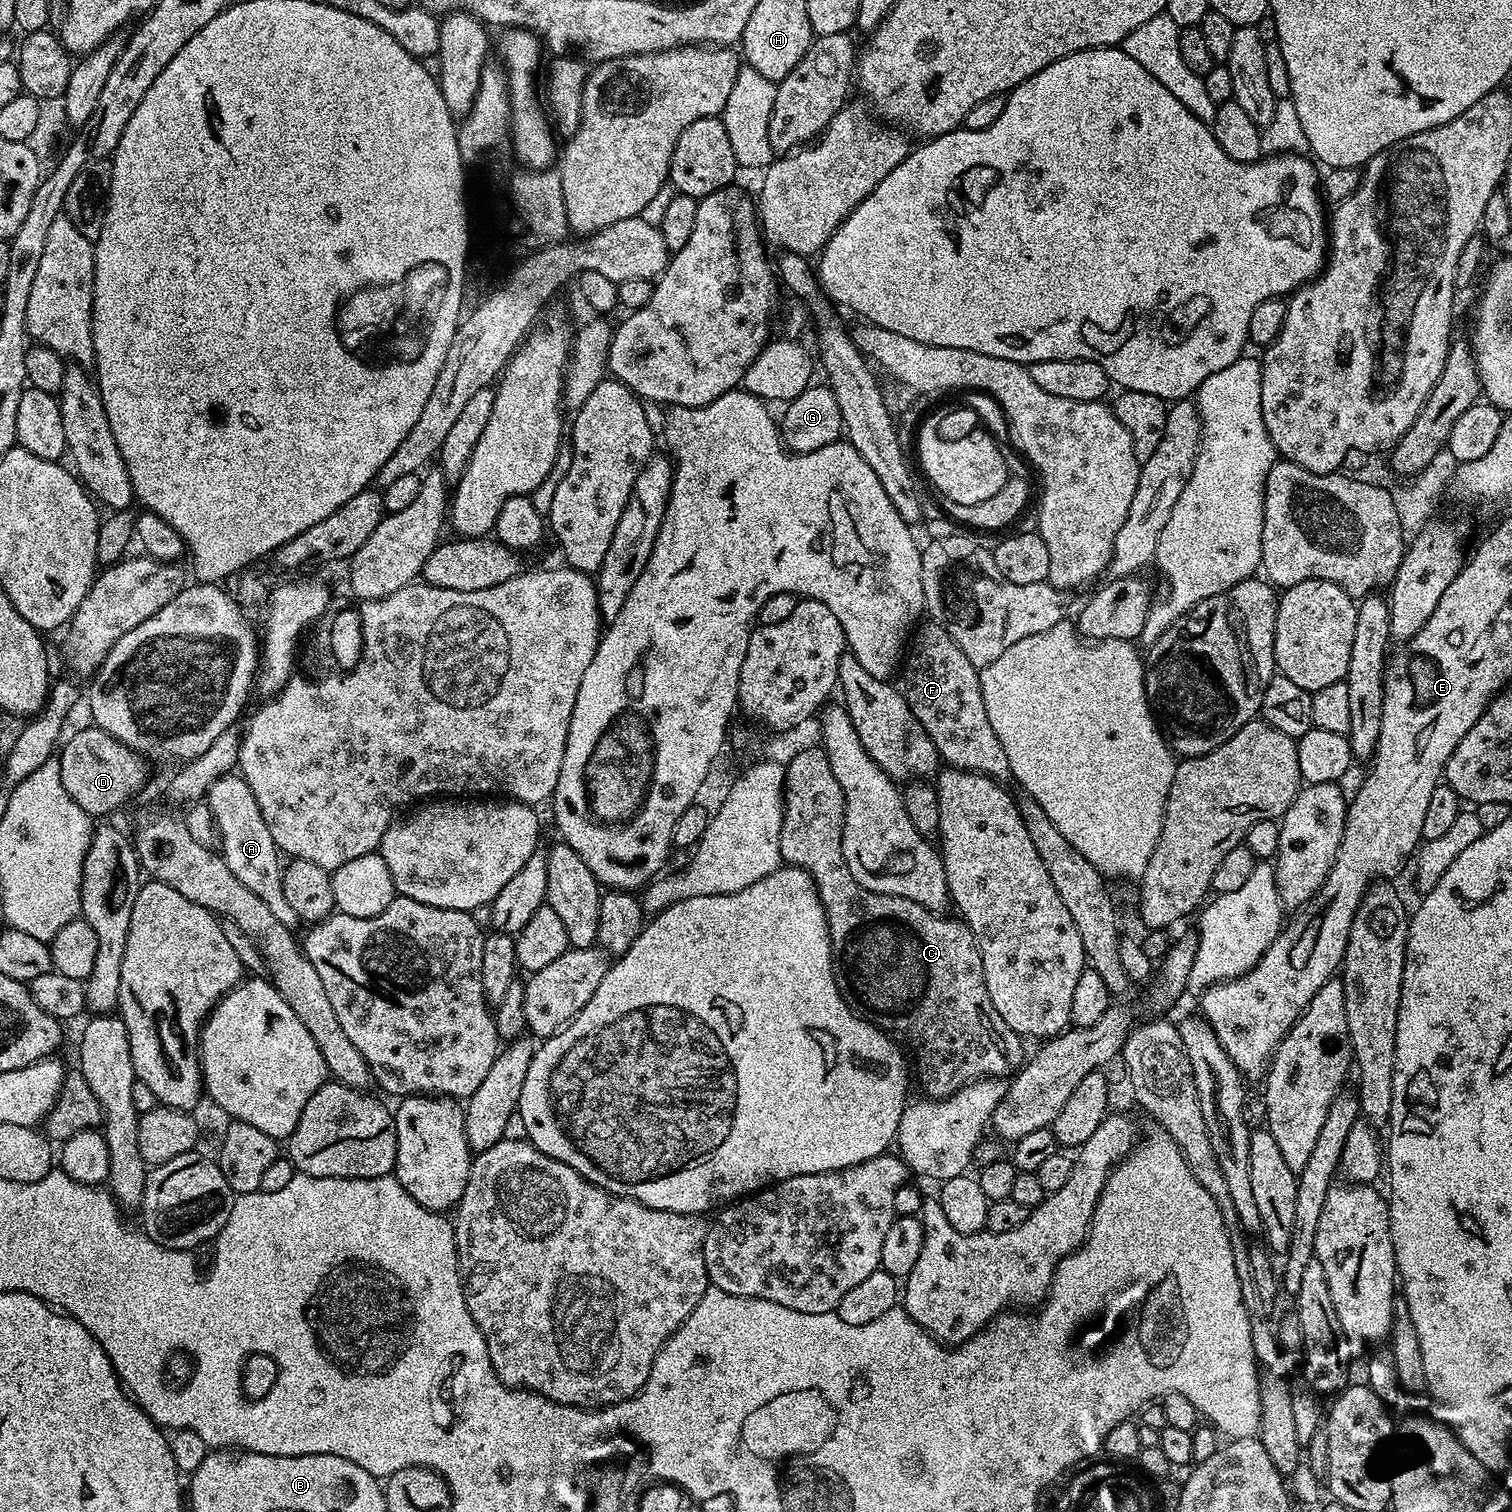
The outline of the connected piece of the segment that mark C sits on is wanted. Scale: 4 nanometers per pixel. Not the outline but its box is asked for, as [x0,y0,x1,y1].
[780,747,1026,1100]

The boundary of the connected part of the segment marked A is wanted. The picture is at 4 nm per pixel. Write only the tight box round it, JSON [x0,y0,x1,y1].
[206,774,302,930]

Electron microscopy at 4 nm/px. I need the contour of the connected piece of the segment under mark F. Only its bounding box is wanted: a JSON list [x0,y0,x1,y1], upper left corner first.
[902,622,1010,781]

